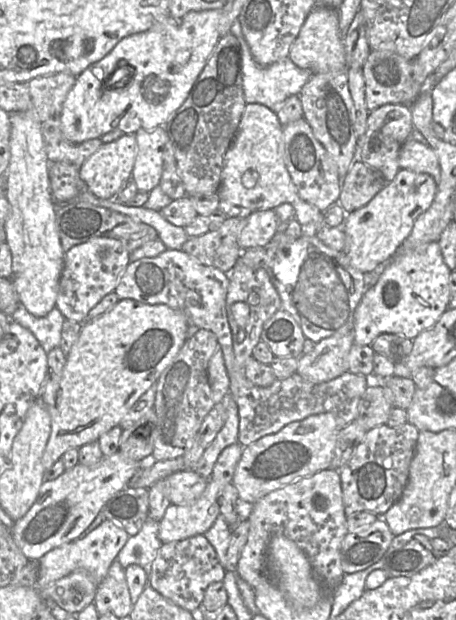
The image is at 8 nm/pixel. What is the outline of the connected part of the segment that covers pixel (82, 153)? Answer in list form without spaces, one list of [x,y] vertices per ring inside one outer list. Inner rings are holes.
[[[55,115],[41,123],[46,153],[50,162],[69,162],[80,166],[102,145],[100,138],[81,143],[68,141],[61,129],[60,115]]]

